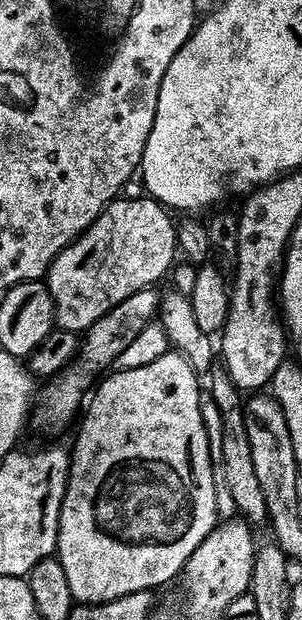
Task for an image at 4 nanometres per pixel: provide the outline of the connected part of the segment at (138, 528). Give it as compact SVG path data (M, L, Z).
M168 350L157 361L150 362L145 366L111 372L110 376L98 386L97 393L94 396L92 393L88 397L87 407L80 417L80 420L82 419L81 429L77 432L77 441L71 444L69 481L65 487L65 497L59 518L56 555L60 557L59 561L63 566L71 594L77 604L111 602L132 592L157 590L160 584L165 584L168 580L176 581L185 567L187 558L191 558L191 554L199 546L199 542L203 542L203 538L207 538L209 531L216 528L219 523L207 430L204 429L203 417L200 414L203 384L202 381L201 384L197 381L199 373L189 364L188 358L176 350Z

